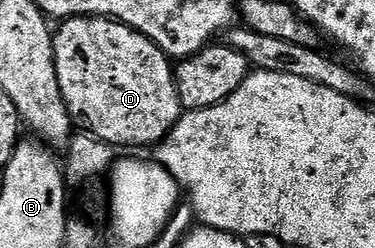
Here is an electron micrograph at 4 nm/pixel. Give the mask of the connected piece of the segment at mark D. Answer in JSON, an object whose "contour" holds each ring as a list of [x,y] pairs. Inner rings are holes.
{"contour":[[[84,16],[63,20],[53,34],[59,88],[73,122],[109,146],[157,146],[180,120],[184,110],[177,93],[173,64],[144,34],[114,19]]]}

